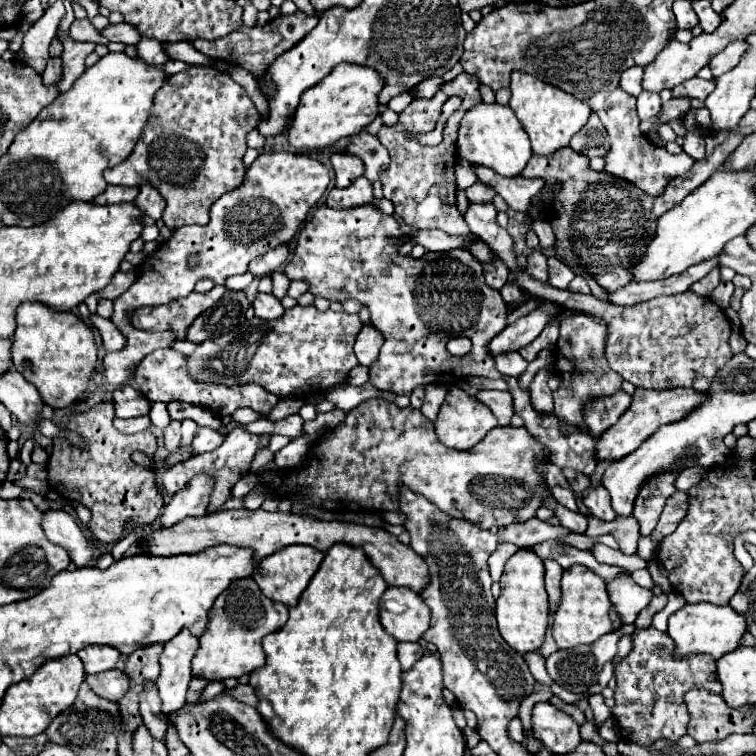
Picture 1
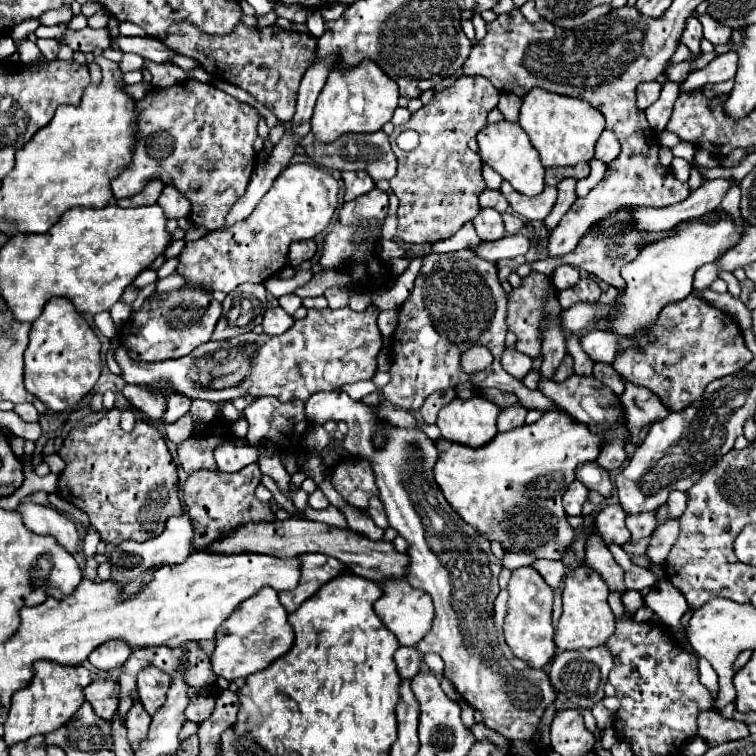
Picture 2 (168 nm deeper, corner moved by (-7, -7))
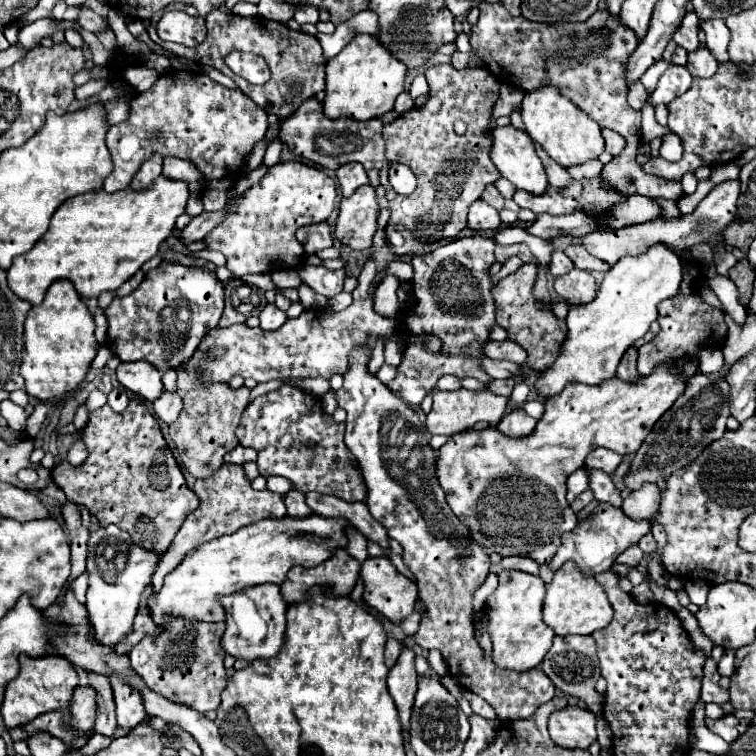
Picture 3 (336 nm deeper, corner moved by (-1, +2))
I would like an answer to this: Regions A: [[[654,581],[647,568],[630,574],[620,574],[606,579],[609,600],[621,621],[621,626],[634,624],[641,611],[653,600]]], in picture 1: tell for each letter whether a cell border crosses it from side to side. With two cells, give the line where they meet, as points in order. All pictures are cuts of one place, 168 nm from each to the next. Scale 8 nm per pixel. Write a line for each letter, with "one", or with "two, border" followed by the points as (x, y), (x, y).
A: two, border (630, 573), (630, 576), (638, 584), (651, 590)

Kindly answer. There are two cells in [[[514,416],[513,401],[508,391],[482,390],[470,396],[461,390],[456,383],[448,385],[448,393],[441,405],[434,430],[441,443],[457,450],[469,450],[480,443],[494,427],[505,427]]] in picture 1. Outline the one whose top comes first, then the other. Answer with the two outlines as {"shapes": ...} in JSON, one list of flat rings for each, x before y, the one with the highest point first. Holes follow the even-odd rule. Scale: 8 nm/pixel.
{"shapes":[[[456,383,448,385,448,393,441,405,437,420,434,421,434,430,441,443,457,450,469,450,476,443,480,443,494,427,498,427,497,418,486,405,478,402,474,396,468,395,465,390,461,390]],[[482,390,478,391,474,398,493,412,498,426,505,427,510,424,511,418,514,416,514,409,511,394,508,391]]]}

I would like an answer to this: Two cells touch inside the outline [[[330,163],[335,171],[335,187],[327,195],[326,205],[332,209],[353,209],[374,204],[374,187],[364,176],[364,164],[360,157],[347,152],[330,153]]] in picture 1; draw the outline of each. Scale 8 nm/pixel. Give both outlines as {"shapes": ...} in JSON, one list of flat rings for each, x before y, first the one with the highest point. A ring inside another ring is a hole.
{"shapes":[[[347,152,330,153,330,163,335,171,335,187,349,187,350,183,364,176,364,164,360,157]],[[365,176,350,183,349,187,333,187,326,200,326,205,332,209,353,209,370,204,374,204,374,187]]]}

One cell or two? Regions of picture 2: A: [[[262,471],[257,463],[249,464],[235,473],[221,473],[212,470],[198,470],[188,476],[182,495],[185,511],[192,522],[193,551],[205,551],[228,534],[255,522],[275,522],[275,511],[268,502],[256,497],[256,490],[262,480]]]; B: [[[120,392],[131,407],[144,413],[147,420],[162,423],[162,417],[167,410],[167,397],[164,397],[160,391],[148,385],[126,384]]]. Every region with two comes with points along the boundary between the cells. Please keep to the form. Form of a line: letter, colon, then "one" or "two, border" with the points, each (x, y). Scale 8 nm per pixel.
A: one
B: one

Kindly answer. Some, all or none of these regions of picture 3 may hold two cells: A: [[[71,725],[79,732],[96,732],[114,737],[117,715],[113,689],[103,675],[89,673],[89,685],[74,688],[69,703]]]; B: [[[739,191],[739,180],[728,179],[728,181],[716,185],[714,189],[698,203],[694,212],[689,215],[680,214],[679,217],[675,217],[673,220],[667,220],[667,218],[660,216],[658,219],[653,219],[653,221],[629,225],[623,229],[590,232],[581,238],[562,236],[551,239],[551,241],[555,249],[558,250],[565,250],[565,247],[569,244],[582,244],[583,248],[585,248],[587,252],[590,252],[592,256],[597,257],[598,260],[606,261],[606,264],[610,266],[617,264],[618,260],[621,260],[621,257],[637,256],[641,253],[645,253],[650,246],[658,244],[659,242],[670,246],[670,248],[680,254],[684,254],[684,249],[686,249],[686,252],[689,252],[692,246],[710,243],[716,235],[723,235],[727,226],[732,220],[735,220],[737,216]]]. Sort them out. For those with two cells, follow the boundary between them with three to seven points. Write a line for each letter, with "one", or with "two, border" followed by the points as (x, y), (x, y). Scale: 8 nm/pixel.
A: two, border (89, 683), (94, 690), (94, 699), (96, 701), (93, 731)
B: one

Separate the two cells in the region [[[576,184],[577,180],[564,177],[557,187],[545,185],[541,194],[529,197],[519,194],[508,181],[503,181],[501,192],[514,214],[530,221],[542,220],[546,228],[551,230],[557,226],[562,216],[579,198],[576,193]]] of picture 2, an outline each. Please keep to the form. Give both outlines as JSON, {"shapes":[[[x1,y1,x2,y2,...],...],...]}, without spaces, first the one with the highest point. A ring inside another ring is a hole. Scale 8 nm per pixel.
{"shapes":[[[565,177,563,181,558,183,556,205,551,214,543,220,543,223,548,230,557,226,560,219,563,218,562,216,567,213,567,210,569,210,572,204,574,204,574,202,579,198,576,193,576,184,577,180]],[[503,181,501,192,506,197,509,207,513,209,513,213,530,221,543,221,551,214,557,202,557,187,551,185,545,185,543,192,538,196,529,197,519,194,508,181]]]}

